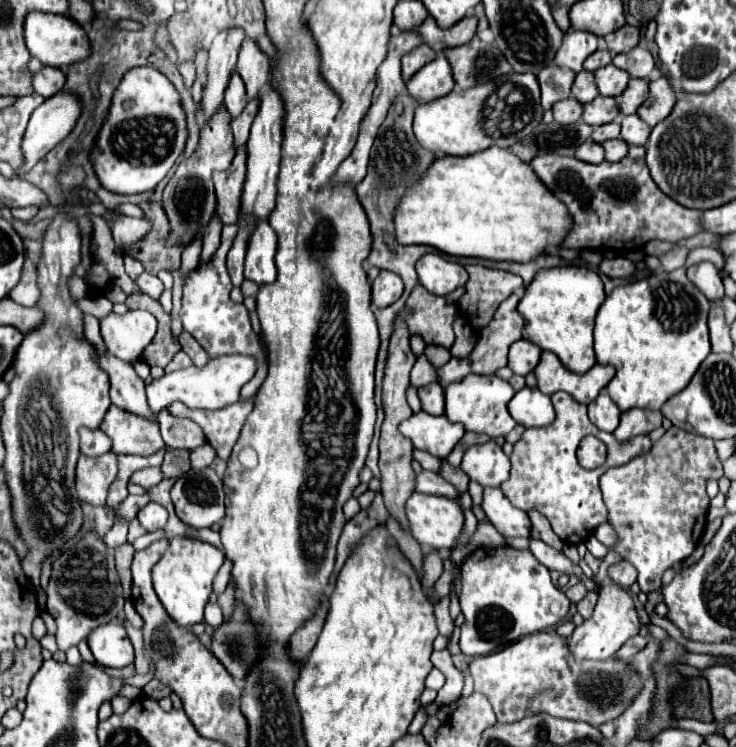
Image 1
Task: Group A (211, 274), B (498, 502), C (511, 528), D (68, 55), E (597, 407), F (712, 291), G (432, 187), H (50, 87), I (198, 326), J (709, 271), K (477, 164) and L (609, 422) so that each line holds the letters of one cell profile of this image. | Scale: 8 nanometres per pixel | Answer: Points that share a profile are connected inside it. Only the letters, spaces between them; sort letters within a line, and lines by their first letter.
A I
B C
D
E L
F J
G K
H

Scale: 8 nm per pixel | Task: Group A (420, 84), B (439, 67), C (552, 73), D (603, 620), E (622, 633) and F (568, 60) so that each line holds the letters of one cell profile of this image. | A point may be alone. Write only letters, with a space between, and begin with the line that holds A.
A B
C
D E
F

